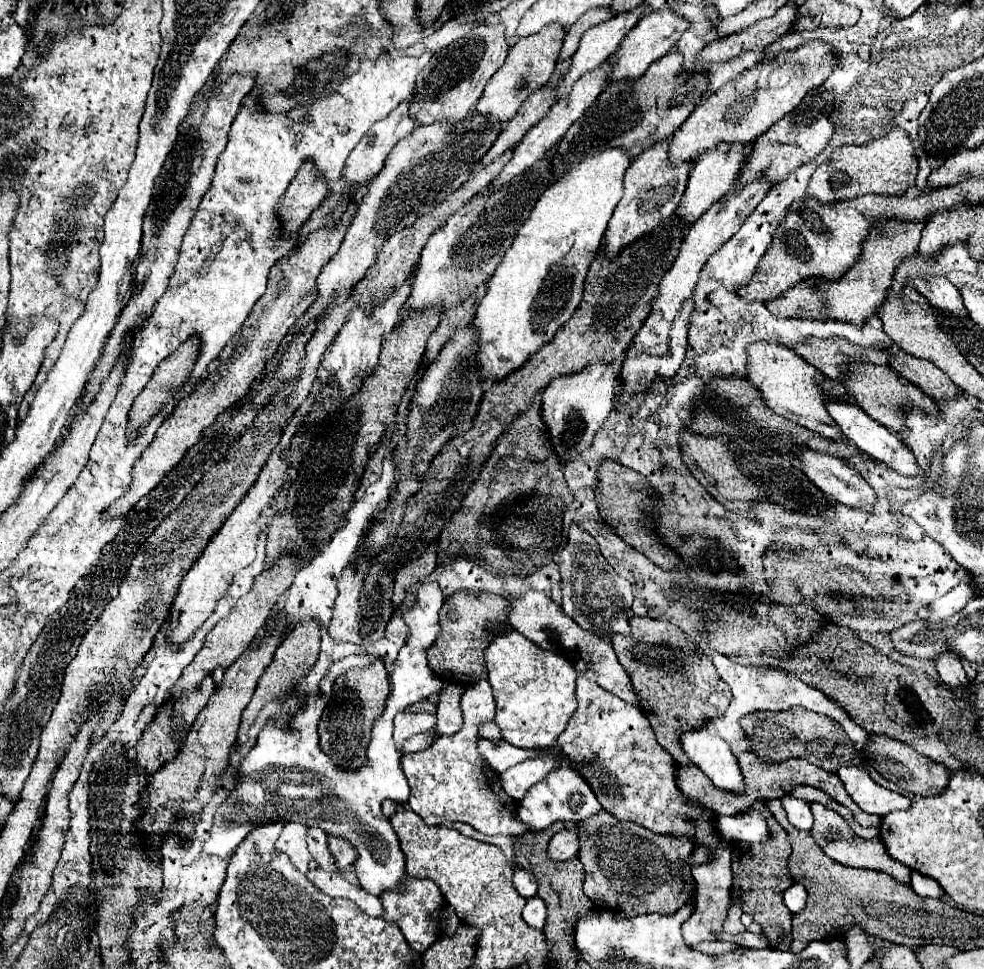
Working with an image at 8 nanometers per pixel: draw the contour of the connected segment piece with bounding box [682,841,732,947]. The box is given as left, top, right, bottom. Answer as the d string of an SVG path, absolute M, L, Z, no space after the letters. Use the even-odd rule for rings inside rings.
M726 841L726 849L714 857L714 861L706 861L706 865L694 865L692 877L698 885L698 901L694 915L682 923L682 935L686 939L686 945L698 945L702 941L712 941L722 933L722 923L726 919L726 909L730 903L730 891L732 891L732 847Z

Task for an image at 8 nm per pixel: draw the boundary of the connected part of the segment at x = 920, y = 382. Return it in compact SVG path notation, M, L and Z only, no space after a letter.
M890 349L890 353L894 355L894 369L898 373L902 373L908 381L912 381L914 385L918 385L926 395L930 395L934 401L944 403L950 401L954 397L960 397L962 391L960 387L956 387L936 365L932 365L926 359L918 359L912 357L908 353L904 353L902 349Z

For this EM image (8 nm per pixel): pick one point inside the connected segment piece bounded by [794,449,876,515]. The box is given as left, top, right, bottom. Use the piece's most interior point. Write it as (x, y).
(837, 479)

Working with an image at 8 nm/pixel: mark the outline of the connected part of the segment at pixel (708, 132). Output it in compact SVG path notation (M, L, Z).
M816 39L796 51L780 51L776 59L744 71L740 77L720 87L708 101L700 103L682 123L682 129L672 135L668 145L670 163L696 163L706 149L714 149L714 145L722 143L752 143L790 113L810 89L816 89L830 75L834 63L836 57L832 55L832 49Z

